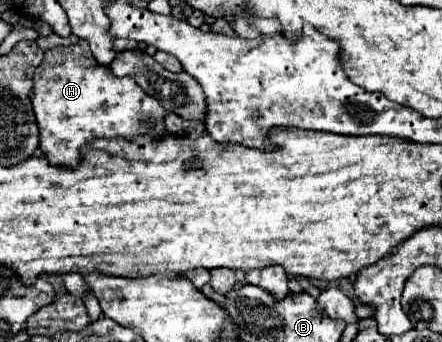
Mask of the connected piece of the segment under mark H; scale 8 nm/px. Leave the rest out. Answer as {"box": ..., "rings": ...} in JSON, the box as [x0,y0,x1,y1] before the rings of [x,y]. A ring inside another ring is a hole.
{"box":[30,40,166,168],"rings":[[[84,40],[76,46],[56,46],[46,52],[44,62],[34,72],[30,100],[40,128],[40,150],[52,166],[76,168],[80,148],[98,138],[134,138],[150,132],[162,136],[166,132],[162,104],[146,94],[132,76],[116,78],[110,68],[98,64]]]}

